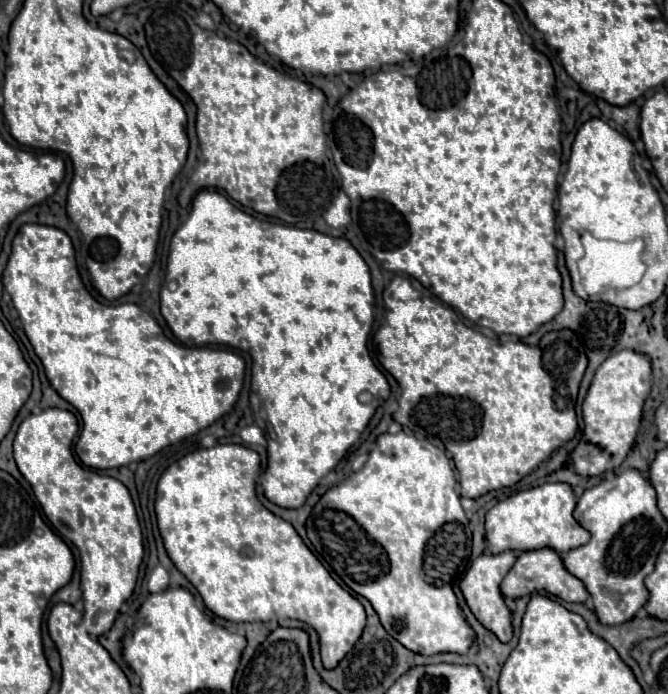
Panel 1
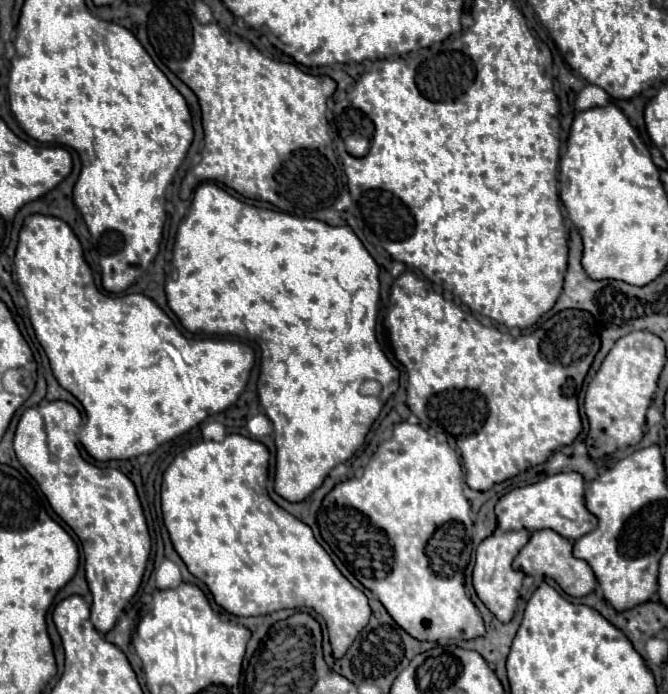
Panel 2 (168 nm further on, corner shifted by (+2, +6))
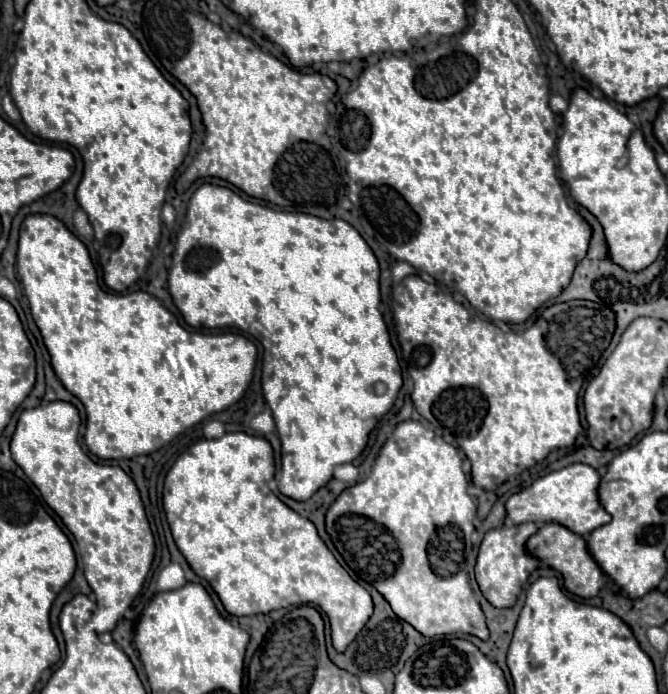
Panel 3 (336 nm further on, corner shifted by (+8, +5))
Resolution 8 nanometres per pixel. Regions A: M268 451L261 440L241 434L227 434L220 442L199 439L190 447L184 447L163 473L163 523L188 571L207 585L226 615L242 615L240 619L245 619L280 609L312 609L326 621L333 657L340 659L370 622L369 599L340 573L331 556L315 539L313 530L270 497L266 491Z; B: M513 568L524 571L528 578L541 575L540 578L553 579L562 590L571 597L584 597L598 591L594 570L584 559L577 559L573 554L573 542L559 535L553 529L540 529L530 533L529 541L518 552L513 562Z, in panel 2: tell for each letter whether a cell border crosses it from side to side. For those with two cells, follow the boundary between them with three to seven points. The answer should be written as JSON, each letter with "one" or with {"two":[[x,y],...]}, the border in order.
{"A":"one","B":"one"}

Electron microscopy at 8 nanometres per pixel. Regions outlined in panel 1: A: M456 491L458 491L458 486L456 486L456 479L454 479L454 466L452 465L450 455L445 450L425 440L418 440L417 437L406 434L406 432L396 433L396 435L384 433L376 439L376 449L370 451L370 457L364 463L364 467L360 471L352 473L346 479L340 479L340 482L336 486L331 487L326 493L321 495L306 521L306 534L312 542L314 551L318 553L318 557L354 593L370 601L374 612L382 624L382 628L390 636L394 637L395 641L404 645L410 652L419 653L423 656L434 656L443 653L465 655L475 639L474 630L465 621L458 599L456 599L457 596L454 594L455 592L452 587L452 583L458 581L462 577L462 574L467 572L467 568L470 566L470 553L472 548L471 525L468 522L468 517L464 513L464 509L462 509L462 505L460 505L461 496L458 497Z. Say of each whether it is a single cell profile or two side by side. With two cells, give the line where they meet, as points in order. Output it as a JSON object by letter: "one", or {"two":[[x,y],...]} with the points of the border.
{"A":"one"}

